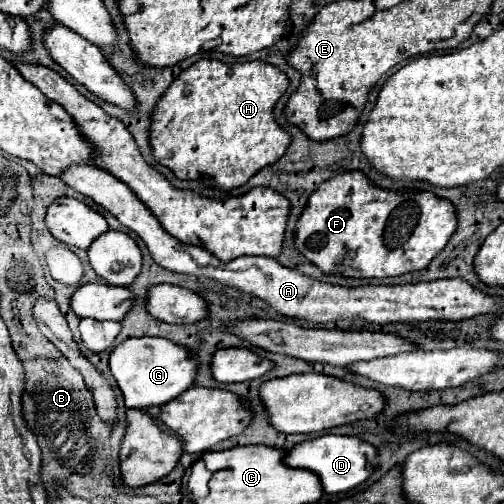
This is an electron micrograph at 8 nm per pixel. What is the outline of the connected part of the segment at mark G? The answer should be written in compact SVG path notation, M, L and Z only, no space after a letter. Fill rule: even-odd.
M162 337L126 339L110 351L108 365L116 385L124 395L126 409L148 409L154 405L164 405L190 389L196 377L196 357L188 353L188 349Z

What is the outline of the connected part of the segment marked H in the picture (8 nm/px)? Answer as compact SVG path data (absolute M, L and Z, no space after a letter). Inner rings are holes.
M200 59L188 69L184 69L172 87L164 91L160 101L152 111L150 121L150 147L152 157L168 167L178 179L198 179L202 175L216 181L222 191L232 191L242 187L252 175L262 167L276 163L288 149L290 135L278 127L272 115L272 107L288 89L288 77L262 61L246 61L226 65L216 59Z

